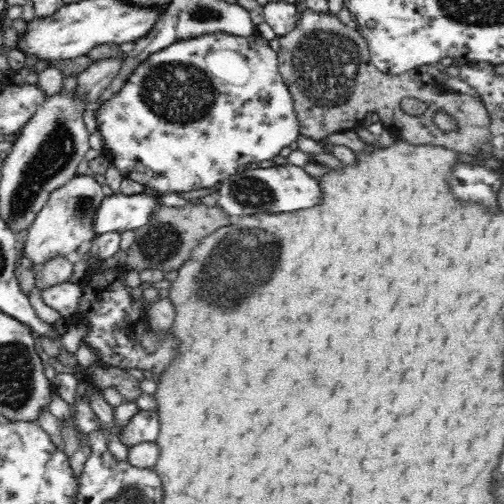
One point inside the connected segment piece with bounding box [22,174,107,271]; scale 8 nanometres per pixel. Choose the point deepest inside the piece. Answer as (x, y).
(67, 222)

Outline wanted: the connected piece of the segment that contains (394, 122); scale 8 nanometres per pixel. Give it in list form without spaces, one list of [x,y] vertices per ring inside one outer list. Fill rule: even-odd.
[[[307,8],[299,14],[299,21],[294,30],[280,36],[279,40],[281,47],[278,51],[278,68],[293,97],[299,132],[306,138],[315,141],[343,131],[351,131],[361,126],[368,114],[378,114],[385,131],[390,132],[395,138],[405,139],[410,145],[440,146],[468,155],[479,152],[492,153],[490,116],[483,102],[459,92],[446,94],[441,84],[428,75],[427,65],[400,74],[383,73],[371,63],[368,45],[361,33],[357,29],[342,25],[337,17],[330,15],[329,12],[314,12]],[[405,98],[415,98],[426,103],[428,109],[425,114],[421,117],[409,117],[403,114],[400,104]],[[440,109],[458,121],[460,126],[458,132],[441,132],[434,125],[434,116]]]

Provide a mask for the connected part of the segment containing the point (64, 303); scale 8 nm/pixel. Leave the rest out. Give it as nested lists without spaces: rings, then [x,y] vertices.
[[[64,282],[52,286],[42,292],[45,304],[57,310],[62,317],[70,319],[78,313],[78,306],[82,300],[82,287],[80,284]]]

